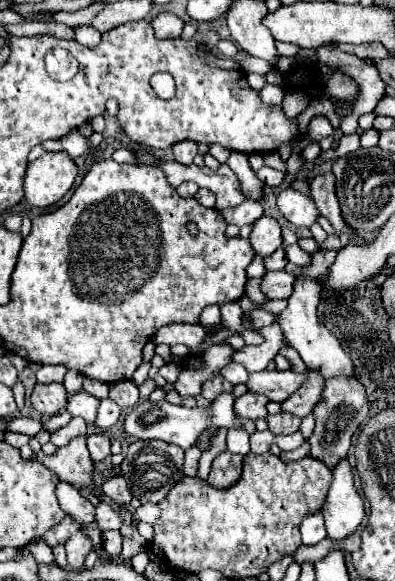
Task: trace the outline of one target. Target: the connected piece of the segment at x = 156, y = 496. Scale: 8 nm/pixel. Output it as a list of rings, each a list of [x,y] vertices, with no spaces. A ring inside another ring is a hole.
[[[148,440],[148,442],[132,442],[128,448],[128,454],[122,462],[124,466],[124,478],[128,482],[130,494],[134,498],[138,498],[142,504],[156,504],[160,502],[170,488],[184,476],[182,472],[182,464],[184,464],[184,450],[176,444],[168,444],[164,440]]]

